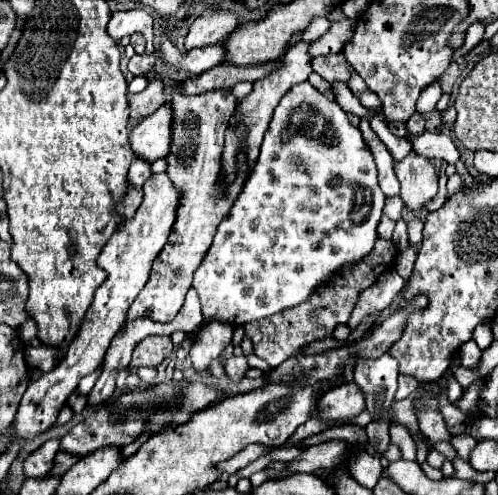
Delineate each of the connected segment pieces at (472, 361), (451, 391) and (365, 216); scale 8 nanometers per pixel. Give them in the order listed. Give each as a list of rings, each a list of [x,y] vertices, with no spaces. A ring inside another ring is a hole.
[[[473,340],[464,343],[460,348],[461,365],[468,369],[475,369],[481,357],[481,350]]]
[[[447,369],[445,374],[447,376],[448,388],[449,388],[448,389],[448,399],[449,399],[450,402],[456,401],[462,395],[463,388],[455,380],[450,369]]]
[[[309,81],[293,85],[293,89],[289,89],[289,93],[285,93],[285,97],[279,101],[279,105],[277,105],[277,109],[273,113],[273,119],[271,119],[271,123],[269,123],[269,127],[265,131],[263,143],[261,143],[257,163],[255,163],[253,171],[249,173],[249,179],[245,183],[243,193],[235,201],[231,213],[217,227],[213,245],[209,247],[209,251],[203,257],[199,269],[195,271],[193,289],[197,291],[197,295],[201,299],[203,317],[207,321],[221,321],[221,323],[229,323],[229,325],[245,325],[249,321],[259,321],[259,319],[271,317],[271,315],[279,313],[281,309],[289,309],[293,305],[299,305],[301,301],[307,301],[321,285],[329,283],[345,267],[357,265],[359,261],[363,261],[373,251],[373,243],[377,243],[377,239],[379,239],[377,225],[379,225],[379,219],[381,219],[385,199],[387,197],[385,197],[385,193],[381,191],[381,187],[377,183],[377,167],[375,167],[373,155],[365,147],[361,131],[355,129],[349,123],[345,111],[335,101],[329,101],[325,95],[321,95]]]

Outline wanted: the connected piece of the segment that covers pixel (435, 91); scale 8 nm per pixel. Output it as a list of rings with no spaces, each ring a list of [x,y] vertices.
[[[434,81],[421,92],[416,104],[416,111],[419,113],[433,111],[442,94],[440,81]]]

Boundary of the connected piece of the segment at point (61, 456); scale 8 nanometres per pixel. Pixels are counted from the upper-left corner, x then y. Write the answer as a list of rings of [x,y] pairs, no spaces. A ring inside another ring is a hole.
[[[57,453],[57,457],[55,457],[55,463],[53,463],[53,469],[49,471],[49,475],[53,477],[53,475],[61,475],[61,473],[65,473],[71,465],[75,465],[79,461],[79,457],[73,457],[73,455],[67,455],[67,453]]]

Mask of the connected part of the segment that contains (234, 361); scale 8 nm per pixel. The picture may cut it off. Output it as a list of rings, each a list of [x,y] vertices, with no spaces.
[[[239,355],[239,357],[231,357],[231,359],[225,363],[225,371],[227,371],[229,379],[235,381],[235,383],[241,381],[241,379],[245,379],[245,375],[247,375],[247,371],[249,371],[247,359],[245,359],[243,355]]]

